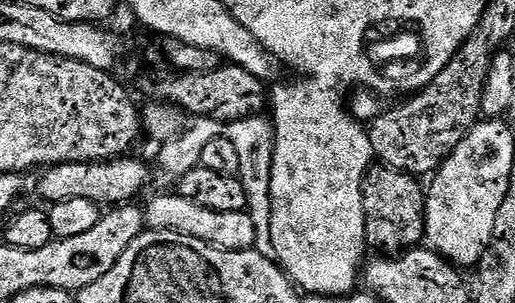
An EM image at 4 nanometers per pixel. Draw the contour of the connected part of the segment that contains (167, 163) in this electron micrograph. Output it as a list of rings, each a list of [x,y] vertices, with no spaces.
[[[265,116],[251,117],[237,121],[224,121],[208,117],[196,117],[183,130],[177,139],[166,141],[163,145],[163,170],[165,173],[175,176],[174,179],[182,179],[189,170],[201,164],[202,152],[215,138],[224,135],[233,138],[243,151],[244,163],[251,164],[251,178],[244,177],[243,185],[246,188],[247,211],[257,226],[260,239],[265,240],[272,235],[274,221],[274,196],[272,194],[272,164],[275,161],[275,128],[274,123]]]

